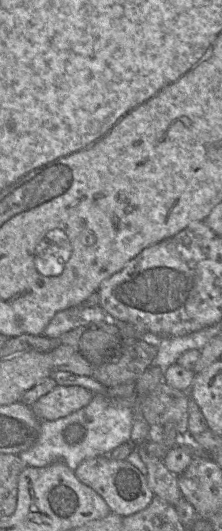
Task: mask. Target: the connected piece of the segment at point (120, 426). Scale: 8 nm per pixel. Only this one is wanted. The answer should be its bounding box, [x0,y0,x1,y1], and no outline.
[18,371,149,471]

